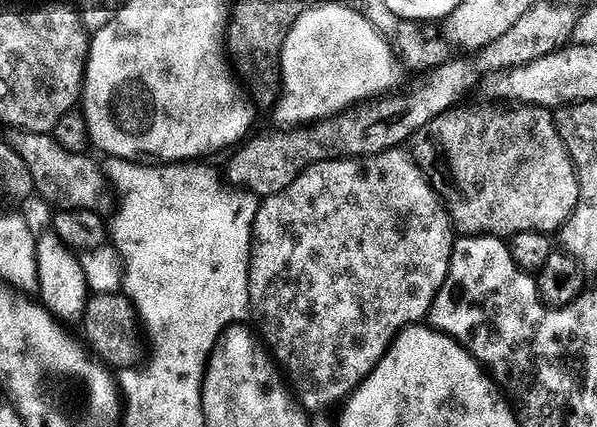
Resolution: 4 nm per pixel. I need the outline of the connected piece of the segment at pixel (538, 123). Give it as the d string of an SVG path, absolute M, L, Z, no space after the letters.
M532 105L503 109L503 113L493 113L490 109L458 111L454 107L434 117L412 138L414 161L448 206L455 226L463 234L503 239L522 232L557 234L578 208L581 189L575 161L558 130L555 114Z

